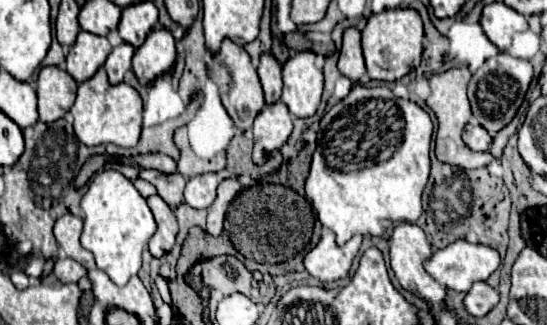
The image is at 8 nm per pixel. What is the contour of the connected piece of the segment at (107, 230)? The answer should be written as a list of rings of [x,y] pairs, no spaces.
[[[102,170],[92,178],[80,208],[84,218],[82,246],[94,254],[98,270],[106,272],[114,284],[124,286],[130,276],[138,274],[142,252],[148,246],[150,236],[156,232],[156,222],[146,200],[124,174],[118,170]]]

